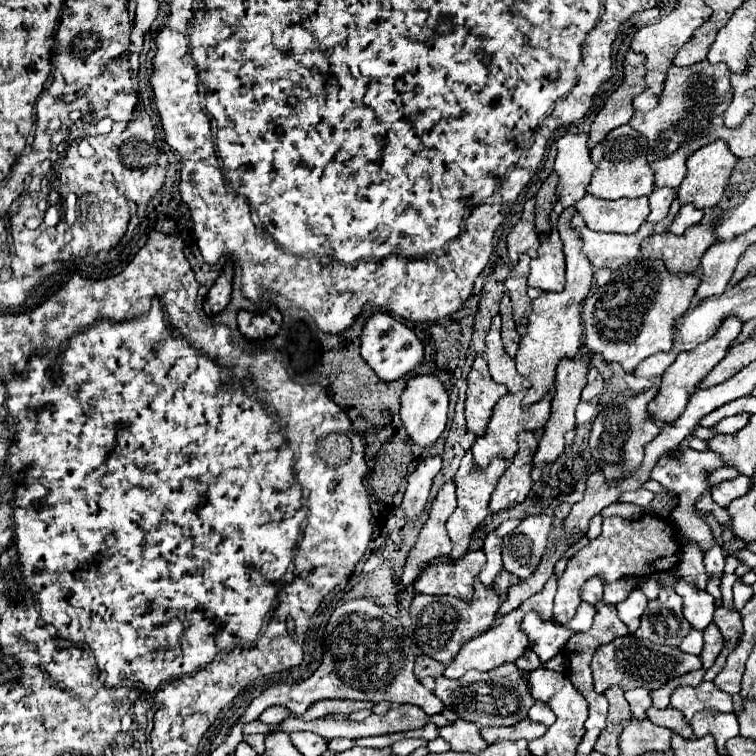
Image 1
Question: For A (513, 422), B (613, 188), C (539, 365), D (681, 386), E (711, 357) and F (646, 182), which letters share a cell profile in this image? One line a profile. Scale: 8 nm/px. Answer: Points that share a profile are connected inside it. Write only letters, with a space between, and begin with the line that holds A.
A
B F
C
D E

